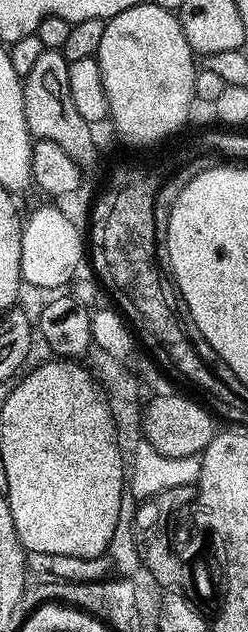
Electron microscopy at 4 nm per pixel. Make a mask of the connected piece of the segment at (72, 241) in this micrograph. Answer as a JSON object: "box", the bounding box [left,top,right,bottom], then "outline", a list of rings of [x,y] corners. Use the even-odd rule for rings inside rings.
{"box":[21,208,83,290],"outline":[[[39,208],[35,212],[31,213],[30,216],[27,216],[27,219],[24,221],[23,227],[21,229],[21,278],[26,285],[34,284],[37,288],[57,288],[53,290],[61,290],[65,283],[72,278],[73,275],[77,272],[77,267],[81,264],[81,252],[83,256],[83,232],[80,232],[63,213],[60,212],[57,208]]]}

